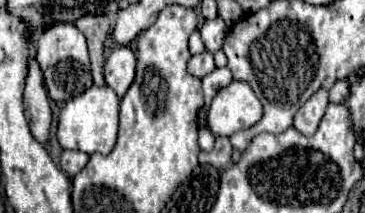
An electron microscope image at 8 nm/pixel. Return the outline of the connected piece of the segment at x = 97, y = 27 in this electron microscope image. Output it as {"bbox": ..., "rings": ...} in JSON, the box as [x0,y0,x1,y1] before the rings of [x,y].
{"bbox":[76,18,112,86],"rings":[[[80,18],[76,22],[76,28],[86,36],[88,50],[90,50],[90,62],[92,62],[92,78],[96,86],[104,86],[104,42],[110,34],[112,18]]]}

